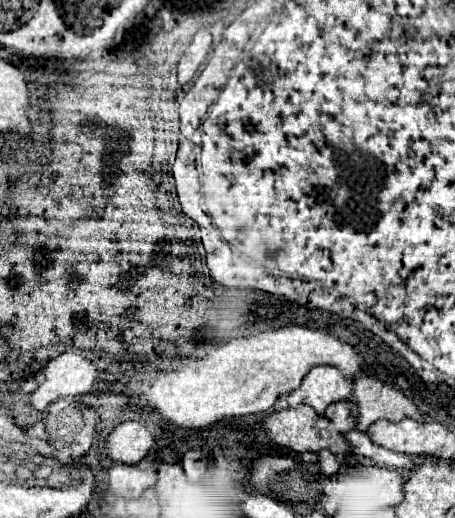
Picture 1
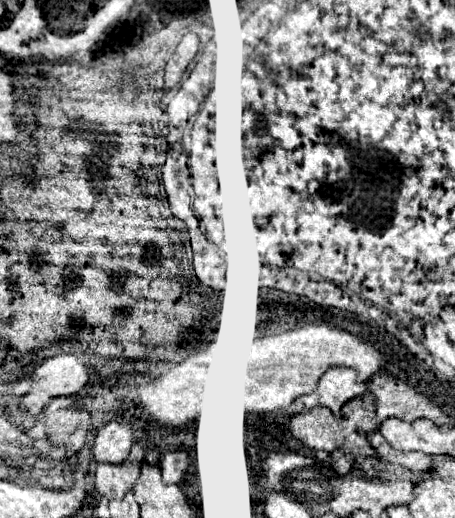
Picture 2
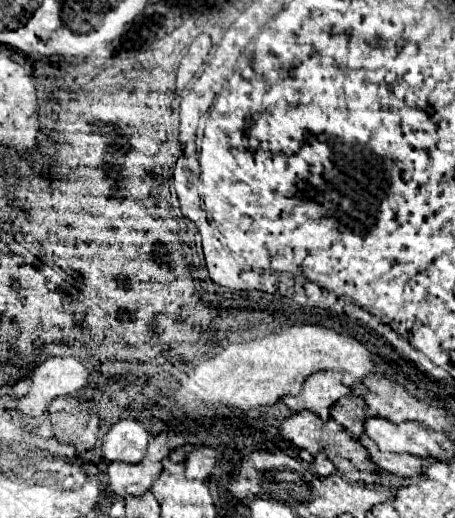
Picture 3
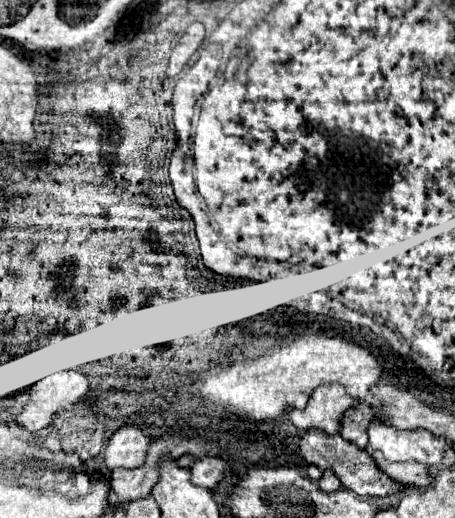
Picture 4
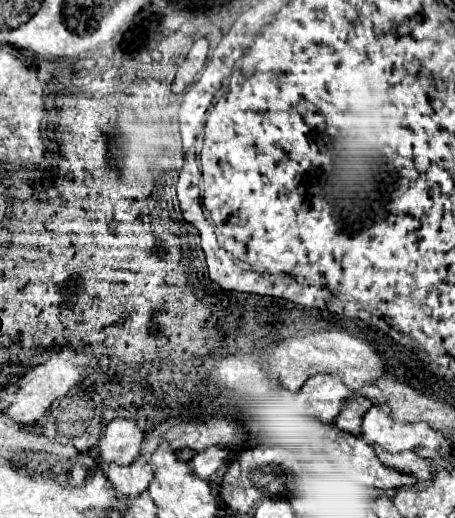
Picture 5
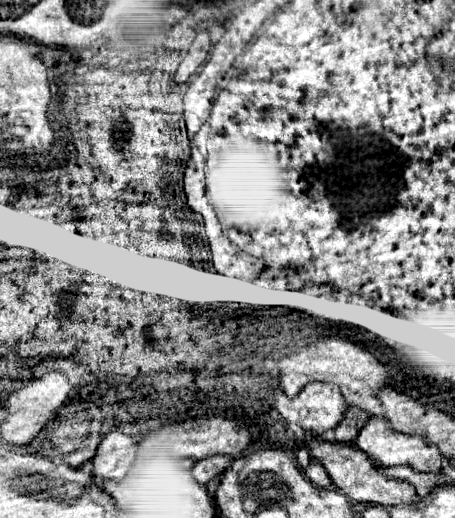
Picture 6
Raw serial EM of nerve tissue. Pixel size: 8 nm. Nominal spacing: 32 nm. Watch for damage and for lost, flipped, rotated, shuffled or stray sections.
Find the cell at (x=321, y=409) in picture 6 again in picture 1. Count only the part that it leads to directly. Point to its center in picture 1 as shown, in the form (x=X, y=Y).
(x=324, y=385)

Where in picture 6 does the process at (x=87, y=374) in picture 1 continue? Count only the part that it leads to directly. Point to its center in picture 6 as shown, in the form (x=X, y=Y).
(x=28, y=410)

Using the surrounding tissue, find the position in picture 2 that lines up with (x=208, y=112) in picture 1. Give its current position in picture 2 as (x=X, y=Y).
(x=197, y=113)

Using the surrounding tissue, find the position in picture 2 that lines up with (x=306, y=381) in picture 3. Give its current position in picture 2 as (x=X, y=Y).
(x=321, y=380)

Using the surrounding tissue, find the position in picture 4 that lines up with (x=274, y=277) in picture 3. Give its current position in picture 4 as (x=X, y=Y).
(x=269, y=265)

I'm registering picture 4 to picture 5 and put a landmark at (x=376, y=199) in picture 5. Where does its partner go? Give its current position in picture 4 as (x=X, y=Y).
(x=373, y=193)

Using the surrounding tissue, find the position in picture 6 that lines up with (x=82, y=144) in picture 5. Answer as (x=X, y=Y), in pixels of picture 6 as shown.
(x=87, y=129)

